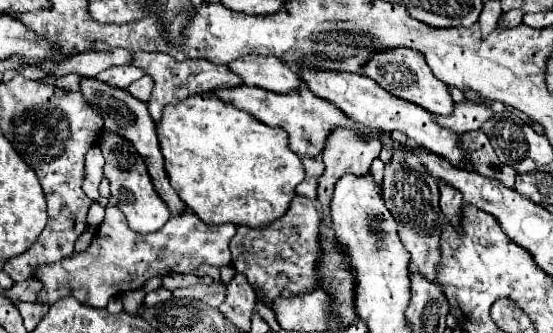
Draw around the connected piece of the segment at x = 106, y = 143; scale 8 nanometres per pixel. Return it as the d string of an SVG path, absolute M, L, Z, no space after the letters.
M107 129L103 133L103 139L99 137L99 147L103 149L105 155L105 177L111 179L111 193L117 197L117 205L125 213L129 227L143 235L159 231L171 219L171 211L155 191L153 181L147 173L147 165L141 159L141 155L129 145L129 141L123 141L123 137Z

